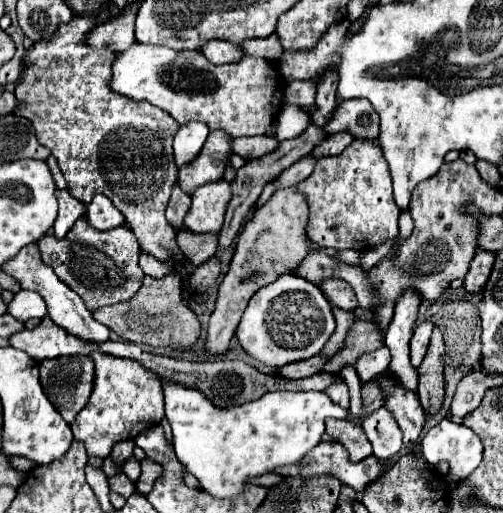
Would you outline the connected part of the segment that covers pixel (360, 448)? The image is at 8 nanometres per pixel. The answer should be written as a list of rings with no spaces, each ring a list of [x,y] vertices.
[[[326,419],[325,427],[329,435],[347,447],[351,461],[361,461],[371,455],[371,443],[359,425],[345,419]]]

